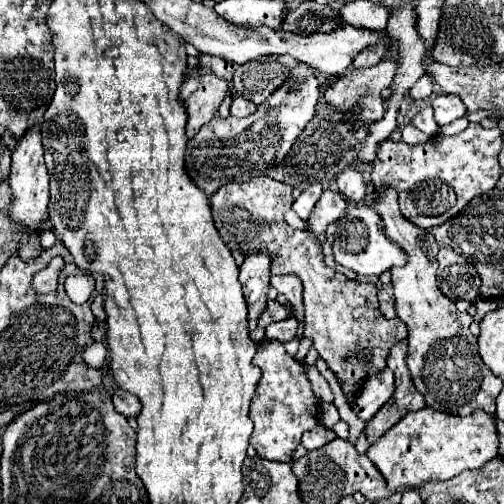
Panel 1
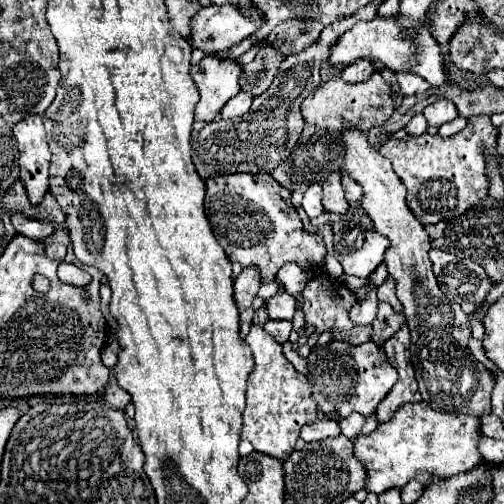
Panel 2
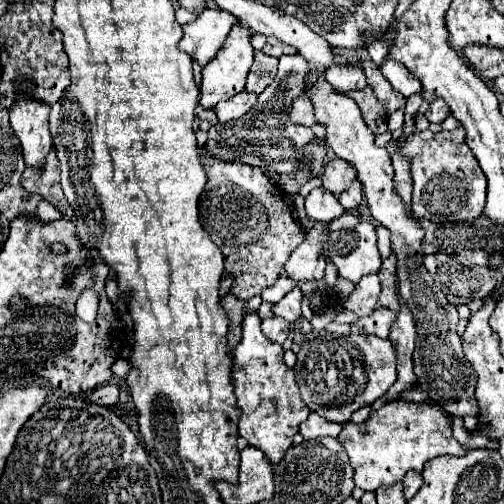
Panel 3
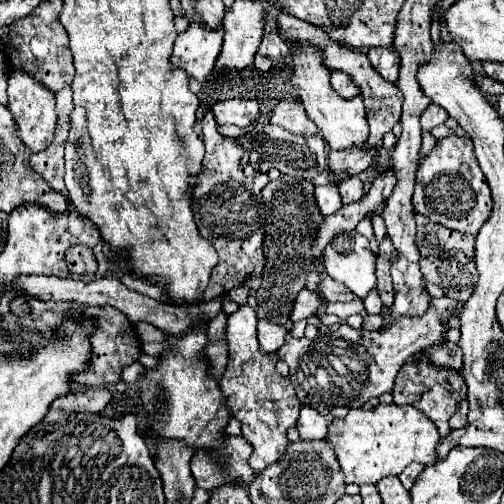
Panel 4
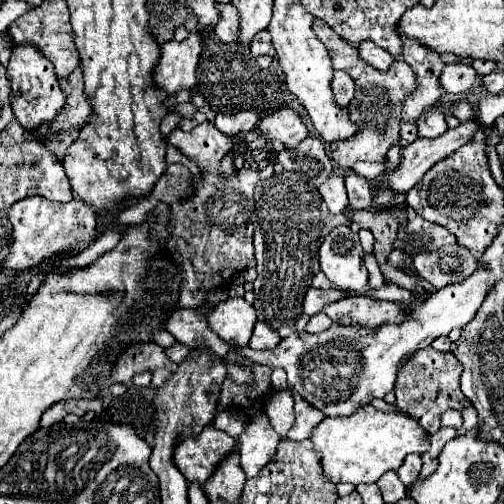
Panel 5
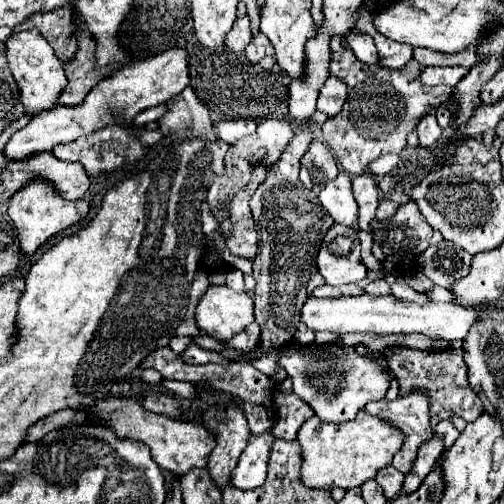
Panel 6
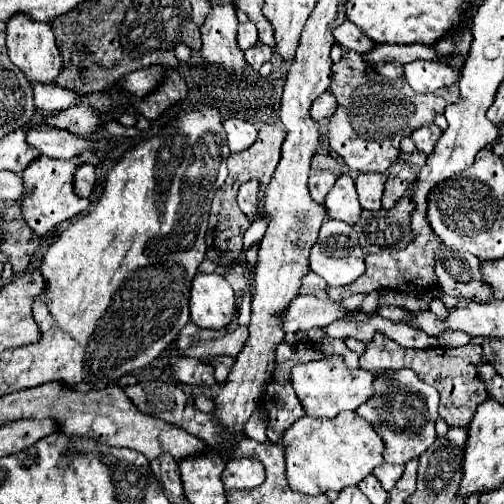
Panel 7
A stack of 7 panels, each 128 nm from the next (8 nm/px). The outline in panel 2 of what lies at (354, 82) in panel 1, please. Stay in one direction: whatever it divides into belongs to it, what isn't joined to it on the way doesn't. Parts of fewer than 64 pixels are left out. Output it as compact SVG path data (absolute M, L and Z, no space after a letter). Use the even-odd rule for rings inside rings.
M378 70L362 84L350 84L350 82L344 82L342 78L334 78L334 80L324 82L320 88L316 88L316 92L312 92L308 98L304 98L300 104L300 112L302 112L306 124L328 128L330 132L342 130L344 118L348 120L348 126L368 132L370 128L382 126L384 122L390 120L390 116L394 112L390 92L390 86L384 82L384 78L380 76Z

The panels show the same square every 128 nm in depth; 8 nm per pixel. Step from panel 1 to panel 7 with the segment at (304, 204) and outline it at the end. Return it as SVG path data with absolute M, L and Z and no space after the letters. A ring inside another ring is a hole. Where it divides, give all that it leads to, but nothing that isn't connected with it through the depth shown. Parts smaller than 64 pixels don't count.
M342 174L334 188L326 196L326 210L334 220L342 220L346 224L354 224L362 212L354 180L348 174Z

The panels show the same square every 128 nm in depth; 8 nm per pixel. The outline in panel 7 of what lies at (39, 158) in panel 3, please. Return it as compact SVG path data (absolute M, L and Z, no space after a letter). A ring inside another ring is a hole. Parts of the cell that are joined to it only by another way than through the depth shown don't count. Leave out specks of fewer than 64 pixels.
M16 14L6 22L6 46L10 60L26 74L30 82L54 82L60 68L62 68L62 56L56 46L54 30L48 22L36 22L26 14Z

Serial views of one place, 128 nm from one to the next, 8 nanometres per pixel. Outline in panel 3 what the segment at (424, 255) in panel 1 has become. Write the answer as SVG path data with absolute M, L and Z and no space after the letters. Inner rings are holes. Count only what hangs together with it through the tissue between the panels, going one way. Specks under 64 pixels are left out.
M316 80L306 90L308 98L314 104L316 122L326 128L326 144L334 150L334 154L358 170L358 180L364 186L364 196L370 206L374 220L384 224L392 232L392 250L398 258L398 280L400 280L400 296L408 302L414 320L416 320L416 350L414 350L414 374L420 380L422 388L428 396L448 410L452 416L464 418L474 416L478 410L478 402L474 398L476 376L470 368L470 362L464 358L460 336L456 334L458 312L452 302L448 302L446 294L434 284L432 276L422 266L422 228L418 218L408 218L404 202L398 198L392 186L392 160L386 148L376 146L374 132L364 124L362 112L352 98L346 94L338 94L326 80Z

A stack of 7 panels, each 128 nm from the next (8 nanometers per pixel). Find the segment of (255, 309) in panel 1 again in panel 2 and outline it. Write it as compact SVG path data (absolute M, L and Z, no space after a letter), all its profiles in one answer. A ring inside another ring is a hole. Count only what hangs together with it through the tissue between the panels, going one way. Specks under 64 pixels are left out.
M244 268L242 274L234 280L234 300L240 312L240 336L244 338L252 326L252 300L260 288L260 272L256 268Z

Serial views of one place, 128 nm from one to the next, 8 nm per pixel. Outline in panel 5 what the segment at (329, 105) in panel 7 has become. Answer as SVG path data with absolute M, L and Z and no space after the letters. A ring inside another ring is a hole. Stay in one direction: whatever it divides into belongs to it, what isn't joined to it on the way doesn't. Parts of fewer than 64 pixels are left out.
M334 72L334 78L332 78L332 92L334 92L334 100L336 104L340 106L348 106L352 96L354 96L354 84L352 84L352 78L346 74L346 72Z

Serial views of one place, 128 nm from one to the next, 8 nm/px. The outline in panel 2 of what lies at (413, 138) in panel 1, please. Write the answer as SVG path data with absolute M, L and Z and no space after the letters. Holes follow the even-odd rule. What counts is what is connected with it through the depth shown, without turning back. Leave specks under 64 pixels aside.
M416 114L416 116L408 122L408 126L406 126L408 134L412 134L412 136L424 134L424 132L426 132L426 128L428 128L428 122L424 120L424 116L422 116L422 114Z

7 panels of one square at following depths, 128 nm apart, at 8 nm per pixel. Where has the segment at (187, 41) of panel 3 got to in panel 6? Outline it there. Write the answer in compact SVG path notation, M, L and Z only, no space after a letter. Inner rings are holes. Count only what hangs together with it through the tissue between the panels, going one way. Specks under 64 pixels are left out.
M170 48L148 60L128 64L110 78L96 84L78 106L56 106L34 116L22 130L18 130L4 148L6 160L28 160L40 152L50 152L60 142L74 142L110 124L132 122L134 116L146 108L164 104L188 86L188 54L184 48Z

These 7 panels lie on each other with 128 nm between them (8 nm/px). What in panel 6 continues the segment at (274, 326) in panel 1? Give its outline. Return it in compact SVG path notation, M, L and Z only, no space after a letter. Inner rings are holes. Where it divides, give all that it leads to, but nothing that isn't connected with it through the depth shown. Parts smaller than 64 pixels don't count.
M252 322L244 332L236 334L232 340L224 342L224 348L232 348L232 350L236 350L236 352L246 354L246 352L250 352L252 348L256 348L258 334L260 334L260 328L258 328L256 322Z

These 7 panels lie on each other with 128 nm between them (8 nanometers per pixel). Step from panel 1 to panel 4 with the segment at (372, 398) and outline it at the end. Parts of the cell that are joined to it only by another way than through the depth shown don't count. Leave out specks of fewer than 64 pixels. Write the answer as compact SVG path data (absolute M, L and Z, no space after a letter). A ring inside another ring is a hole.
M442 296L430 302L430 308L424 316L402 316L400 320L392 320L390 326L384 326L380 332L354 330L348 324L340 324L336 332L322 332L318 340L294 338L288 332L284 346L278 350L278 358L290 366L290 380L302 404L308 404L320 414L332 414L342 418L344 414L348 414L350 408L360 408L370 398L378 398L384 392L392 392L394 378L402 364L420 350L436 344L436 340L440 340L440 336L448 332L448 320L462 316L462 308L462 300ZM446 314L450 314L448 320ZM352 354L356 354L356 358L352 358ZM320 366L328 366L328 380L332 382L332 386L318 382ZM336 366L344 366L346 370L340 374Z

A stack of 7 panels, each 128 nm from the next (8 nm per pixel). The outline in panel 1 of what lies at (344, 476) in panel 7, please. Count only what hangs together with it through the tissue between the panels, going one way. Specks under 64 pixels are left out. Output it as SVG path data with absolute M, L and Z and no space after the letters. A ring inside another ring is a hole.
M432 408L408 412L404 420L394 424L376 444L370 444L366 456L380 470L390 492L404 486L420 486L426 482L444 482L464 470L484 466L498 456L498 436L494 416L476 410L468 416L452 416Z

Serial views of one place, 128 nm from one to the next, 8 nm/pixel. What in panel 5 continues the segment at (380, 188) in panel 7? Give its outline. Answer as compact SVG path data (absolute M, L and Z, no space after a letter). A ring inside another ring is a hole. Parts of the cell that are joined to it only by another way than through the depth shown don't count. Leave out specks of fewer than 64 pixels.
M354 172L346 174L346 190L350 198L350 206L354 210L372 210L374 208L374 190L370 182ZM396 249L395 251L391 252L387 263L397 269L402 268L403 266L410 266L411 256L402 250Z

